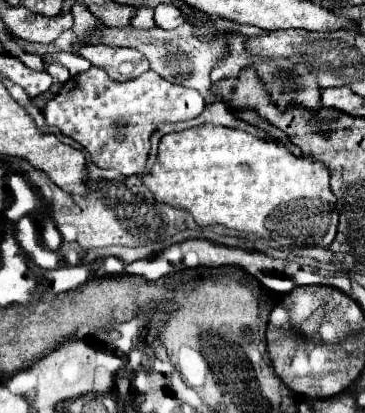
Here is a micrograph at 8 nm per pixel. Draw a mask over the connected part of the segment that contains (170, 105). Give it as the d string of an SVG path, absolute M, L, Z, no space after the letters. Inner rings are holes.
M91 67L87 73L71 77L59 91L59 97L47 103L43 113L47 125L55 125L63 135L73 137L73 141L89 151L97 167L117 169L129 177L145 169L145 165L141 165L141 145L149 145L149 137L159 125L191 121L199 117L203 109L205 103L199 91L175 85L153 71L125 83L115 83L103 69ZM111 131L117 135L113 145Z

